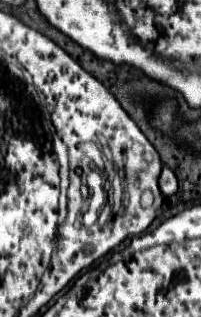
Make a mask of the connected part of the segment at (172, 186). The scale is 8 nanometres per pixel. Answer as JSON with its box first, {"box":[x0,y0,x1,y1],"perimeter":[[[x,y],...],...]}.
{"box":[160,167,178,195],"perimeter":[[[164,167],[162,173],[160,173],[160,191],[162,191],[162,195],[174,195],[176,187],[178,187],[178,179],[176,179],[174,171]]]}

